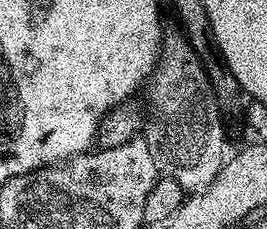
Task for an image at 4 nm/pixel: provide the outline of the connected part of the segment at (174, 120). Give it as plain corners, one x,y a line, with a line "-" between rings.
168,36
161,46
159,62
145,82
145,93
146,89
145,105
150,116
145,121
145,140
155,160
156,170
164,177
173,178
184,194
194,195
202,192
209,187
209,183
213,183
225,160
223,117
219,114
221,105
216,98
212,80
207,76
204,62
199,62
199,57
191,50
189,42
182,41
179,37

